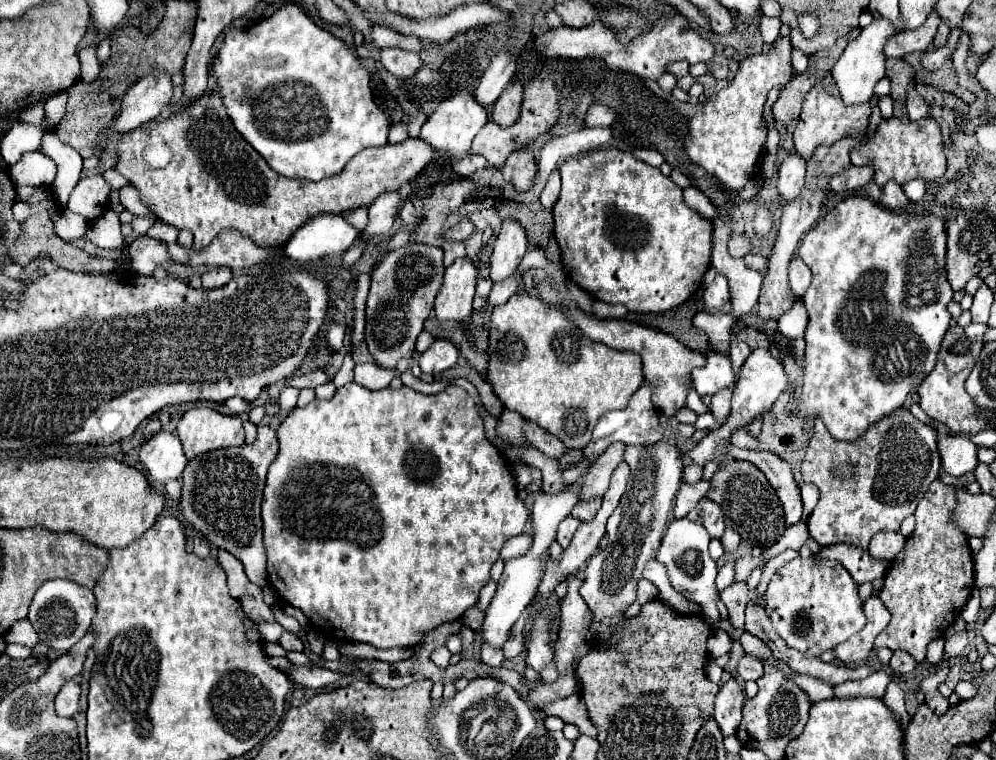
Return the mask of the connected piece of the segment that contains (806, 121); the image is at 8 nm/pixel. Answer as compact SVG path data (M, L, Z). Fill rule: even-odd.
M826 75L824 77L824 85L816 85L808 95L806 95L806 101L802 105L802 115L798 119L798 125L796 125L796 131L794 131L794 149L798 155L802 155L806 161L812 157L814 149L818 145L830 145L838 139L844 139L848 137L852 131L866 131L868 129L868 119L870 119L870 101L866 105L844 105L840 97L834 97L828 93L826 85L832 85L832 77Z

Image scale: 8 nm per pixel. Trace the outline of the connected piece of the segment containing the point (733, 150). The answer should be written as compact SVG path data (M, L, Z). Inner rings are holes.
M780 37L772 45L770 53L754 54L742 59L732 83L710 95L708 103L690 119L690 133L684 143L688 157L734 191L742 189L744 183L754 175L768 133L762 119L764 103L772 87L782 89L792 79L790 53L790 39Z

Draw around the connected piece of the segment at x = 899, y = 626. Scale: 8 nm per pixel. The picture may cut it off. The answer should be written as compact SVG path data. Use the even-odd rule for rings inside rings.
M940 479L930 485L928 493L918 503L918 509L914 513L914 533L908 537L904 551L898 553L884 577L880 599L890 609L892 619L888 627L878 635L874 649L904 649L918 663L922 663L926 645L932 639L940 637L966 605L974 589L974 563L966 533L962 533L952 523L954 505L954 487L944 485Z

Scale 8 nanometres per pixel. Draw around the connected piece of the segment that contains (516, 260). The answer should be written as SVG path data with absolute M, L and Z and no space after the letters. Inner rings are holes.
M504 219L502 231L498 233L490 257L490 279L498 283L510 277L520 265L526 249L528 249L528 239L524 227L514 219Z

